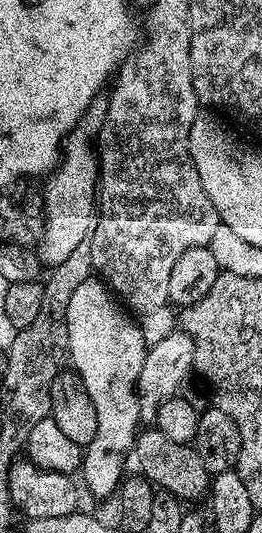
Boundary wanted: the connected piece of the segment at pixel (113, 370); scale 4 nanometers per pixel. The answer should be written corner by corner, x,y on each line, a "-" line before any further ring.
91,277
80,283
68,301
68,359
74,362
73,370
82,380
92,403
96,407
96,437
85,448
80,468
81,482
94,495
113,496
127,474
126,458
130,459
134,450
135,436
140,431
140,405
138,404
138,378
144,369
144,357
148,350
148,338
138,328
139,320
119,300
101,278

